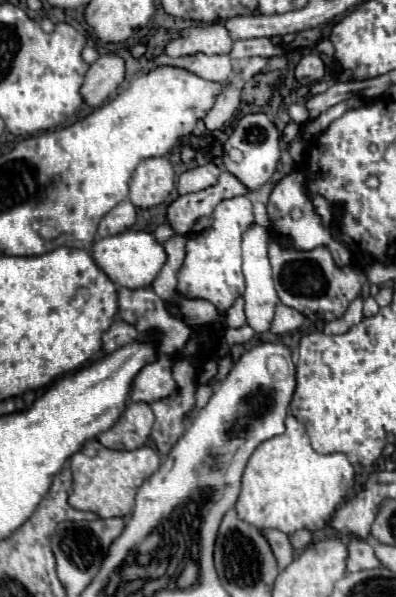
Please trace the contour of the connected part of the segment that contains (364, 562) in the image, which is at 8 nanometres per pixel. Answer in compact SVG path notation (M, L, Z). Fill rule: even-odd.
M352 539L348 541L348 555L346 555L346 569L348 571L362 571L362 569L374 569L380 565L380 561L374 557L374 549L368 541Z

